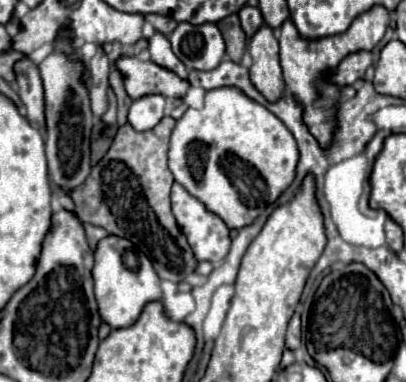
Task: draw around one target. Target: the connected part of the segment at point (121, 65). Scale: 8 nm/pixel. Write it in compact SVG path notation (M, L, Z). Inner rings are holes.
M120 56L114 60L114 68L122 74L122 80L126 82L126 92L132 100L156 92L182 98L190 86L174 72L160 68L150 60L144 62L138 56Z

